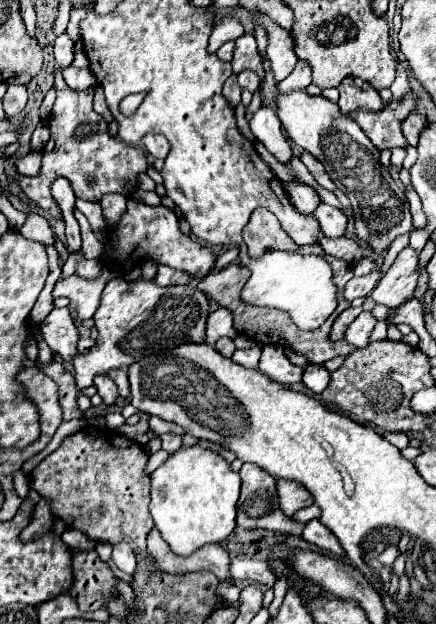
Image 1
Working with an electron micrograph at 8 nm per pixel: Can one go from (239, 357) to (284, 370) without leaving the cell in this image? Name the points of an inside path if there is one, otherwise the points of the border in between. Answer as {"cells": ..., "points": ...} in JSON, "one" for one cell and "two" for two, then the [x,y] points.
{"cells":"two","points":[[257,369],[262,355],[263,347]]}

